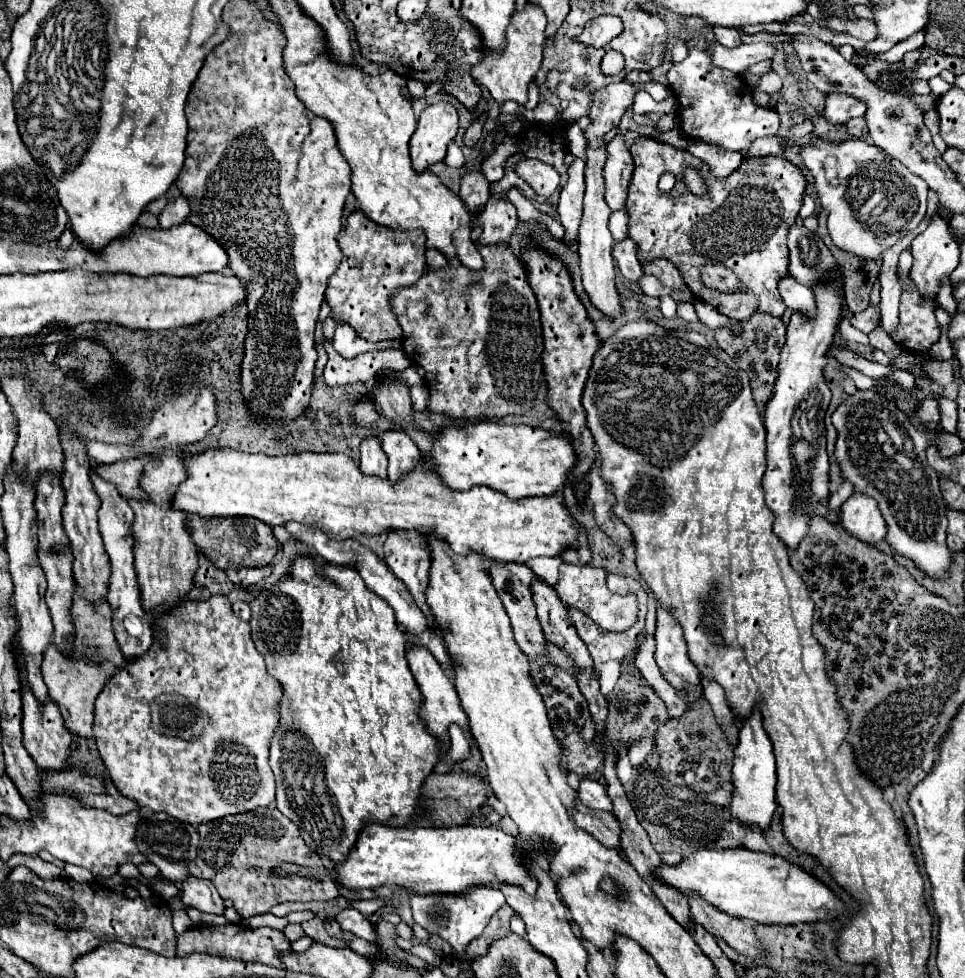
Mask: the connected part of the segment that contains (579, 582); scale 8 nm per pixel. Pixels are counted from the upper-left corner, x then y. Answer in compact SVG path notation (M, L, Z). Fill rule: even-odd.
M560 565L560 583L556 587L558 597L566 607L574 607L588 615L596 625L608 631L624 631L636 621L636 597L626 595L620 597L606 587L606 573L602 569L594 569L588 565Z

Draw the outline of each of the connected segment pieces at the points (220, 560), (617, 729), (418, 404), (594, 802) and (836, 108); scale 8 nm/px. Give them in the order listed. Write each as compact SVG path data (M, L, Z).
M188 515L186 527L190 531L192 541L206 555L212 555L212 563L220 569L262 567L268 565L278 553L278 541L274 539L272 529L258 519L204 519L198 515Z
M626 673L618 679L614 691L608 697L608 727L606 727L606 737L608 741L614 745L614 749L618 751L618 745L624 741L626 745L632 745L636 739L640 737L652 737L656 735L656 727L668 721L668 713L666 713L666 705L662 703L662 699L656 695L656 691L646 683L646 679Z
M426 385L412 387L410 395L412 395L412 407L414 407L414 411L424 411L426 405L428 405L428 389L426 389Z
M580 779L580 787L578 787L578 799L590 807L590 809L598 809L598 811L612 811L612 801L606 795L606 789L600 781L592 781L592 779Z
M832 93L826 99L826 109L824 109L824 117L830 123L846 123L852 117L864 117L864 103L860 103L860 99L856 97L848 97L846 93Z

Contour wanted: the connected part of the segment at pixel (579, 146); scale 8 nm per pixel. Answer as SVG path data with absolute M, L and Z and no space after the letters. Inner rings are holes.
M568 123L564 127L564 135L568 141L568 151L580 159L586 159L586 137L582 133L582 129L578 127L578 123Z

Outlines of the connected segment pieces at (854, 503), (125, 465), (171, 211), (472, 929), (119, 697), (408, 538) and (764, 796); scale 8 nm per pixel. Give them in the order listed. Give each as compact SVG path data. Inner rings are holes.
M854 493L840 507L838 519L848 535L864 543L878 543L886 535L886 523L884 517L880 515L878 503L868 495Z
M130 459L130 461L120 461L114 465L100 465L96 473L114 483L116 489L126 497L126 499L144 499L144 491L140 489L140 475L146 459Z
M176 197L172 201L168 201L168 205L162 209L162 213L158 215L158 221L160 221L160 227L162 229L168 229L168 227L174 227L174 225L180 225L186 221L190 209L188 209L188 199L184 197Z
M480 885L472 887L466 895L410 895L410 905L412 905L412 915L414 921L424 927L428 933L440 935L446 939L452 949L460 955L464 955L468 943L476 939L484 927L488 925L490 917L504 905L504 895L498 887L490 885Z
M218 595L208 601L186 601L176 611L162 617L158 625L168 635L166 647L154 643L144 657L130 661L124 669L112 675L96 699L96 747L112 783L124 797L134 799L140 807L168 813L192 825L272 805L276 783L268 765L268 745L278 725L282 687L268 675L264 657L256 651L250 637L250 625L234 615L228 597ZM166 691L176 691L176 695L184 695L194 707L206 711L214 729L204 731L200 737L194 733L190 739L166 737L152 729L150 703L156 695Z
M416 531L390 533L384 543L384 551L386 551L386 557L384 557L386 565L406 585L416 605L428 617L428 625L434 625L432 611L426 607L426 599L424 599L426 587L428 587L430 555L424 541L420 541L420 535Z
M754 711L742 725L740 743L734 749L734 767L732 767L732 817L748 827L758 827L766 831L772 823L776 811L776 763L772 753L772 743L762 727L760 711Z

